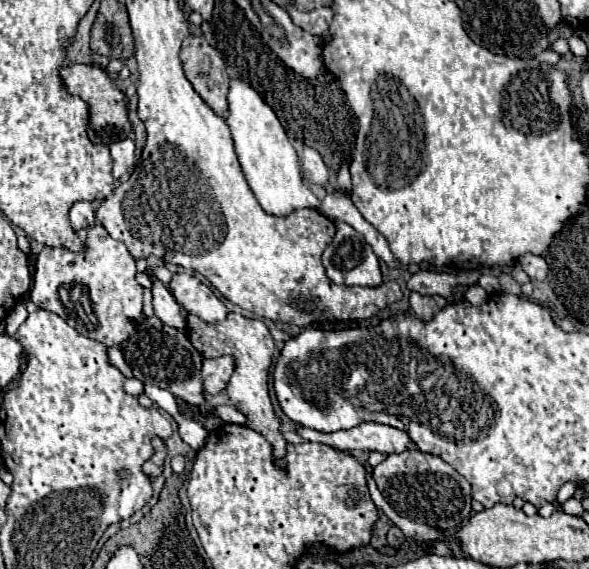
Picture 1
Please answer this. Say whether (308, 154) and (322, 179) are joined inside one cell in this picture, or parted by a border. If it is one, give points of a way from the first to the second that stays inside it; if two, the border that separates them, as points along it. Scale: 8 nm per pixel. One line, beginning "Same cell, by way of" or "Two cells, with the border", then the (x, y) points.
Same cell, by way of (312, 167)

